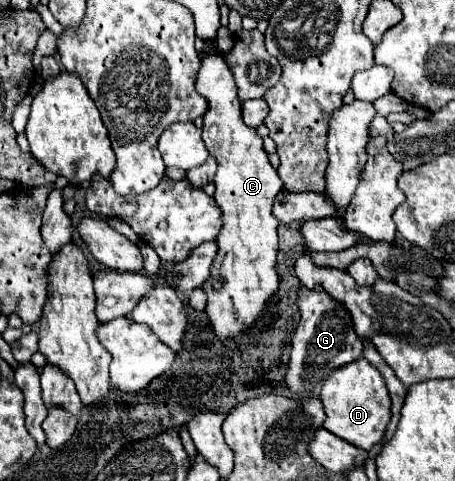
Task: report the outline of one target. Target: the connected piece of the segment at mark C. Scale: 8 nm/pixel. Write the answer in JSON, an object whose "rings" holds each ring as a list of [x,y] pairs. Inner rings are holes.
{"rings":[[[213,47],[211,55],[203,57],[195,87],[209,101],[209,111],[203,117],[203,141],[219,165],[213,177],[217,187],[213,197],[221,207],[223,221],[221,231],[215,237],[217,255],[211,265],[211,275],[201,287],[207,293],[205,313],[209,327],[219,341],[227,341],[251,331],[279,291],[279,275],[275,271],[279,221],[271,215],[271,203],[283,183],[263,151],[261,137],[241,119],[237,87],[227,63],[221,53],[217,53],[217,47]]]}

